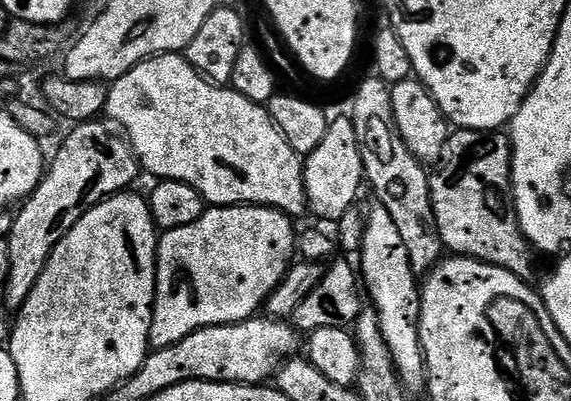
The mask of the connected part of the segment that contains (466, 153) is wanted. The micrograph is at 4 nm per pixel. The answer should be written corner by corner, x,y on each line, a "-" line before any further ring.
455,128
446,140
446,151
440,162
442,169
433,170
430,198
443,246
459,257
475,257
496,267
504,267
517,277
530,279
534,273
536,250
522,234
518,212
514,210
514,191
510,183
510,138
505,132
477,133
471,129

